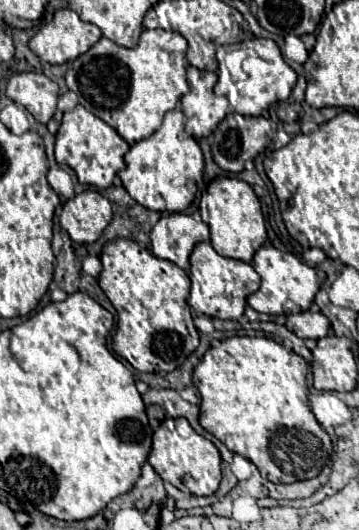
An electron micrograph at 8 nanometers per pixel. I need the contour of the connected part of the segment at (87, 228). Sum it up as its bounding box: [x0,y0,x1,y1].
[60,191,112,243]

